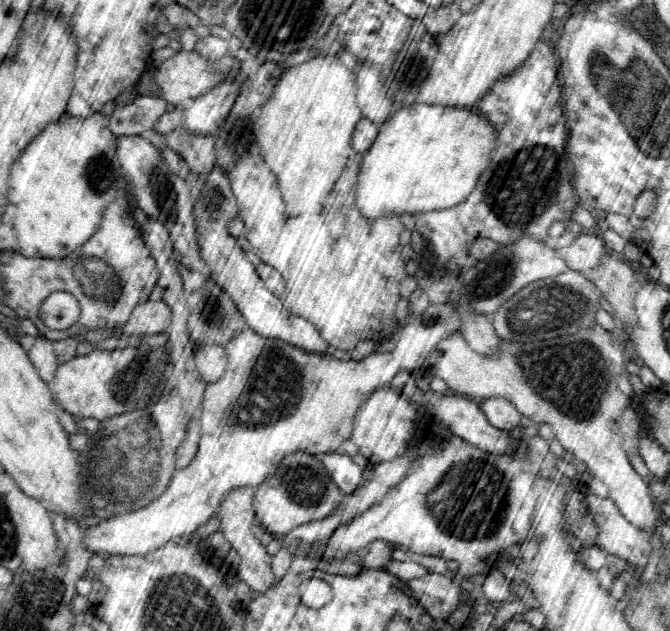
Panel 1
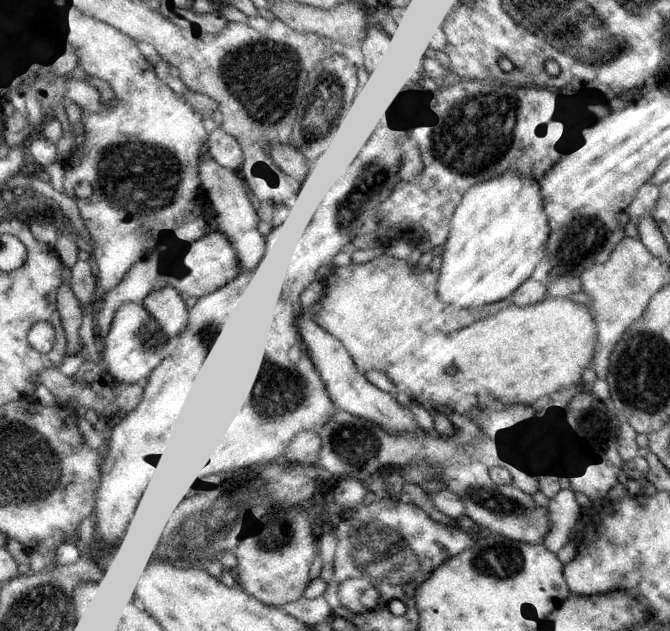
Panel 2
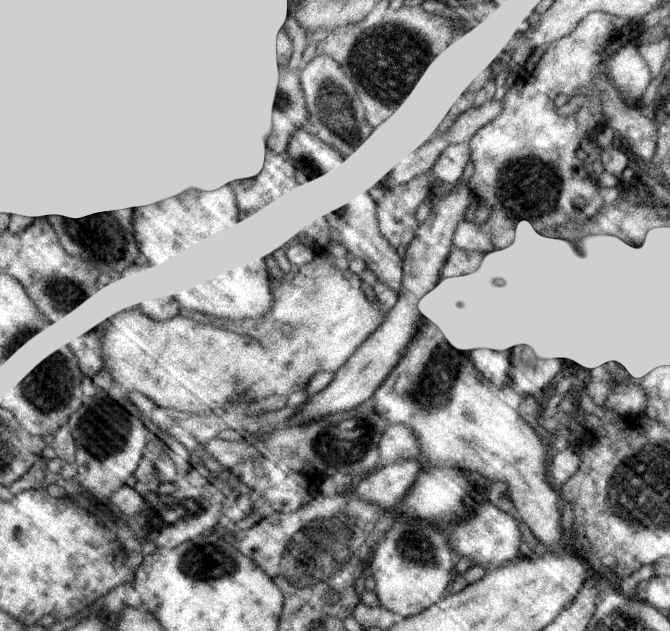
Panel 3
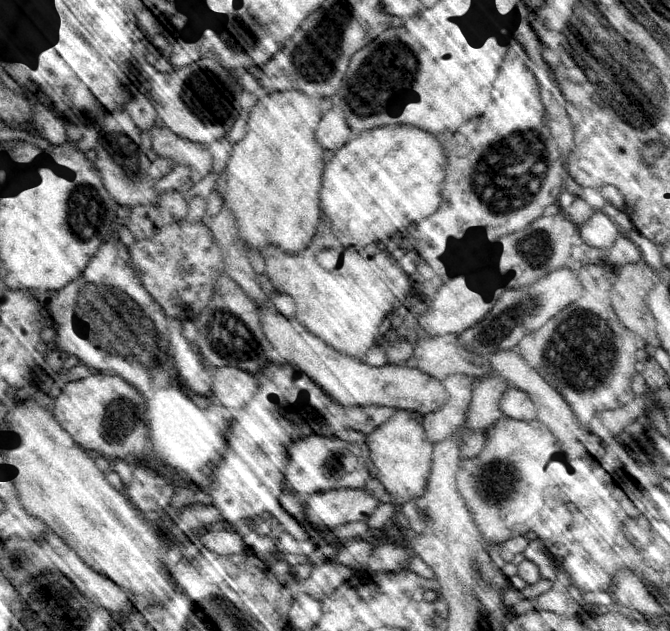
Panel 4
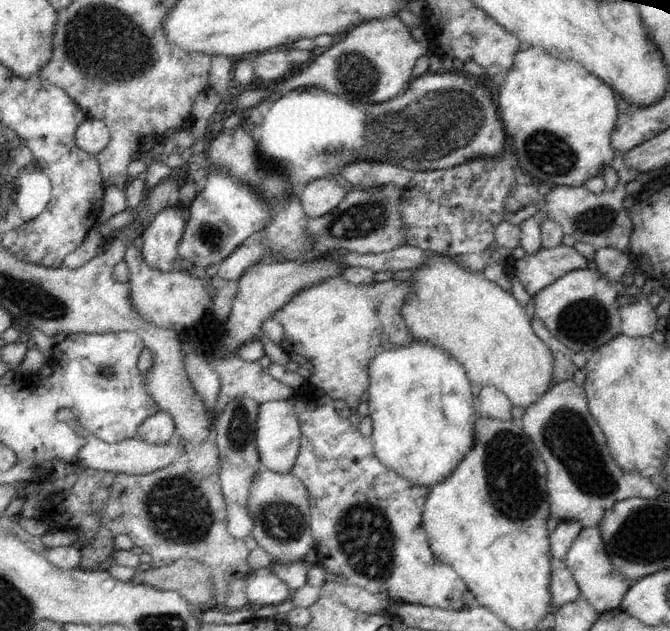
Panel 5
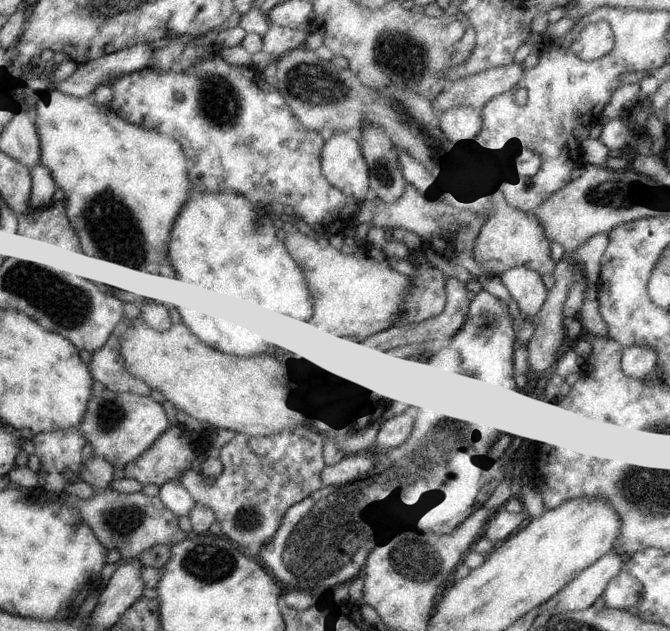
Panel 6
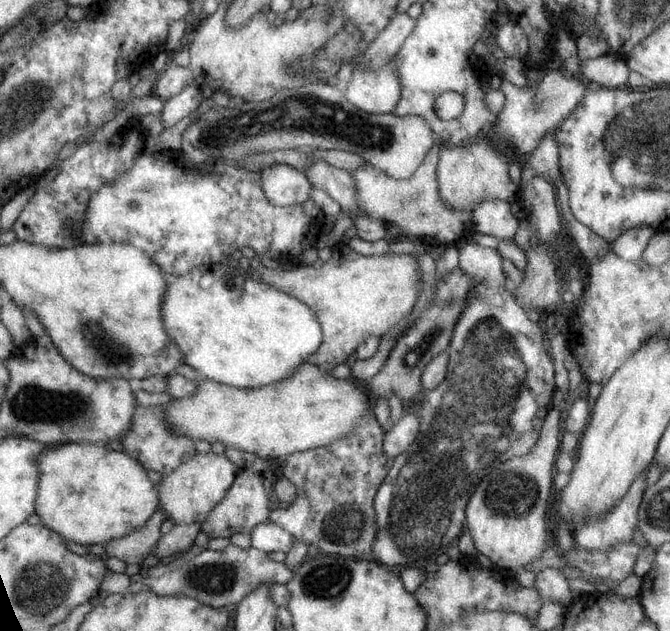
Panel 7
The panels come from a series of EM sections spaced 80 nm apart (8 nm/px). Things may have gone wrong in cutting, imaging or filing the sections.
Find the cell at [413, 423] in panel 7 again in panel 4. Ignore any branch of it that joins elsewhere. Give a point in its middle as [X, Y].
[188, 367]

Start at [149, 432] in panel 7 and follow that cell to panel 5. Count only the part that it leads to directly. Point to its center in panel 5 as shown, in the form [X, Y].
[564, 367]

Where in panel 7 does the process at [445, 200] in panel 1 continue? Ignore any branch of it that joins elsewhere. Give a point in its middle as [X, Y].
[244, 333]

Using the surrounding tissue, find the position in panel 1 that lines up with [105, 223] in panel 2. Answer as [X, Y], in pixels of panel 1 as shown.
[427, 531]

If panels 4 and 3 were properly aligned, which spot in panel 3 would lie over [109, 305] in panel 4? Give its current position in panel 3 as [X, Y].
[306, 551]

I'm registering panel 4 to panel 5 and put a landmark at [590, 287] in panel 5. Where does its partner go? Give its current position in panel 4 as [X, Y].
[179, 112]

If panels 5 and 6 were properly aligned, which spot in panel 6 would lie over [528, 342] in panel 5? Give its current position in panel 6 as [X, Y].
[146, 377]

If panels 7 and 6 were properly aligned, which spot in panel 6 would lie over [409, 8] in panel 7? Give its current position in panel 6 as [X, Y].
[532, 58]

